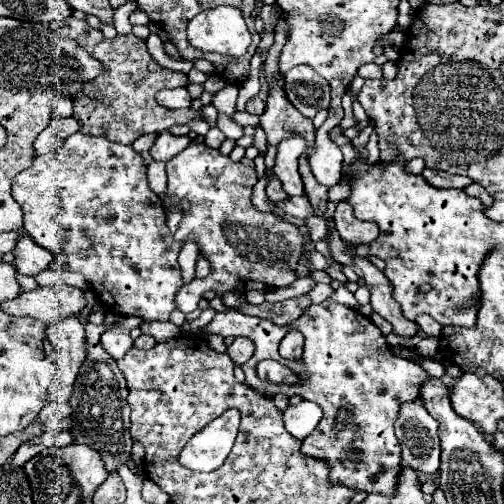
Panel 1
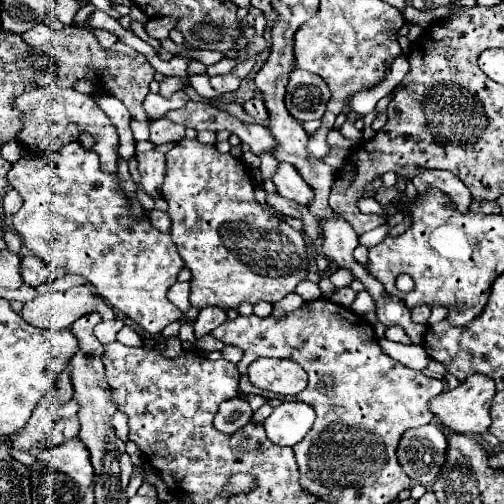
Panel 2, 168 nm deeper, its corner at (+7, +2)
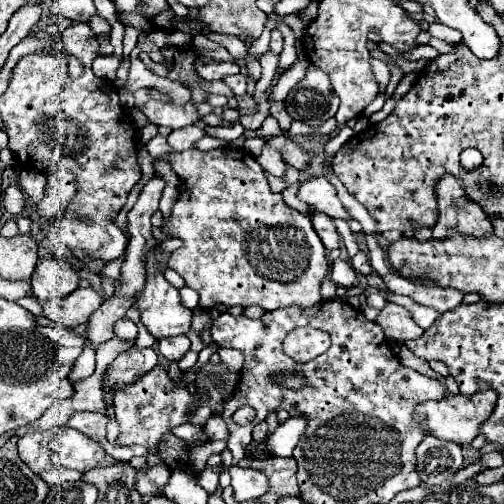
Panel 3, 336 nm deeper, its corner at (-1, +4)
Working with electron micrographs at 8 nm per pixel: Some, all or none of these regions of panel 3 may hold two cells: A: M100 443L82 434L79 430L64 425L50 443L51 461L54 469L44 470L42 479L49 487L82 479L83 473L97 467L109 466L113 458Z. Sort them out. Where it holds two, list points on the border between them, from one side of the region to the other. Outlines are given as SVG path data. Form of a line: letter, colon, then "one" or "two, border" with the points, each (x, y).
A: two, border (55, 467), (65, 466), (82, 473)

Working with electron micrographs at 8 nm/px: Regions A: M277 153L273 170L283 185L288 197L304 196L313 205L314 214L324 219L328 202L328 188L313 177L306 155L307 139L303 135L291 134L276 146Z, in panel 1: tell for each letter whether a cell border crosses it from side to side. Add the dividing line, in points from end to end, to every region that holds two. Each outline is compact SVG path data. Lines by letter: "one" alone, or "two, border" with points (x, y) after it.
A: two, border (305, 153), (297, 160), (297, 169), (305, 194)

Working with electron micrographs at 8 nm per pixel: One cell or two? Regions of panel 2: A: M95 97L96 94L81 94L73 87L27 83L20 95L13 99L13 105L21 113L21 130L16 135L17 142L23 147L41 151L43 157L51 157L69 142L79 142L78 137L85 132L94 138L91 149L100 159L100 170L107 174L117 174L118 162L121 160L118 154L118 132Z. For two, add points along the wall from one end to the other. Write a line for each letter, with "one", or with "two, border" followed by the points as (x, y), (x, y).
A: one

